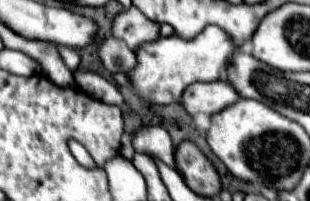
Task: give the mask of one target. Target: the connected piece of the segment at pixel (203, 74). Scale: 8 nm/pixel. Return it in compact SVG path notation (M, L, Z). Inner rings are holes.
M206 27L200 35L186 41L178 35L160 37L156 41L136 47L136 65L126 71L130 87L134 93L148 103L168 105L176 103L182 91L196 81L218 81L220 73L226 69L230 55L236 51L236 45L220 27Z

